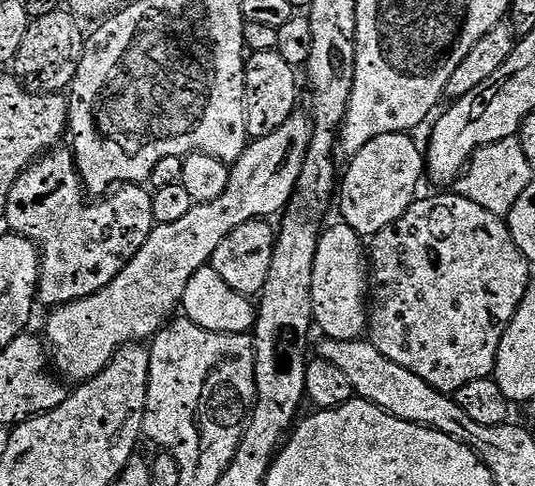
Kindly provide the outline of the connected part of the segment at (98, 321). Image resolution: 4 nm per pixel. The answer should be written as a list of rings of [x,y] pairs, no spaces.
[[[295,113],[288,117],[288,121],[284,121],[284,125],[280,125],[280,129],[276,129],[276,133],[268,133],[268,137],[260,137],[247,143],[244,153],[230,167],[228,189],[224,189],[220,197],[216,197],[211,203],[195,205],[191,211],[184,213],[184,217],[180,217],[180,221],[157,224],[146,244],[134,254],[132,261],[126,263],[116,281],[100,289],[100,293],[63,307],[53,308],[49,312],[50,319],[46,323],[44,339],[49,350],[54,351],[52,363],[54,367],[58,366],[57,374],[67,375],[70,379],[78,379],[77,381],[94,379],[113,361],[120,348],[128,343],[149,340],[171,322],[175,314],[173,311],[179,310],[188,281],[197,270],[211,262],[217,246],[233,230],[245,222],[265,220],[270,217],[268,215],[277,216],[285,212],[298,184],[300,169],[304,165],[304,157],[313,132],[314,125],[309,114]]]

